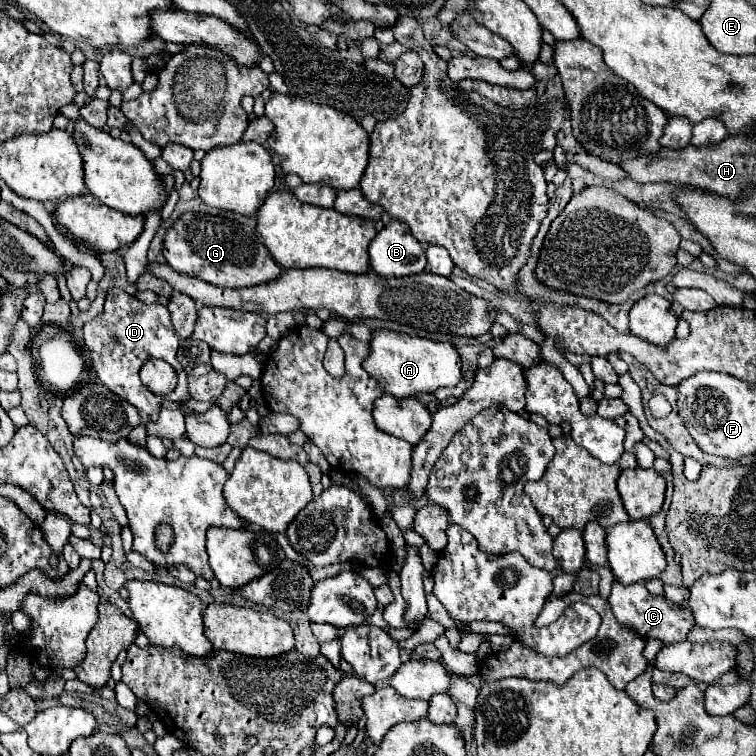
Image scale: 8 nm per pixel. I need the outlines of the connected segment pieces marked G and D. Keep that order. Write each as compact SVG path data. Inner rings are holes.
M185 212L163 236L163 256L167 264L181 274L197 276L221 288L247 288L269 282L281 274L275 260L269 256L257 232L237 220L227 218L227 212Z
M115 288L107 294L103 312L95 316L91 322L87 322L83 326L83 332L85 332L85 346L93 360L93 370L97 378L119 398L133 404L144 416L150 416L153 412L159 411L164 400L189 400L187 374L175 358L179 350L179 336L171 324L171 314L163 304L159 302L145 304L137 296L129 296L123 290ZM149 358L161 358L177 370L179 382L171 394L157 396L141 384L139 370L143 362L147 362Z

